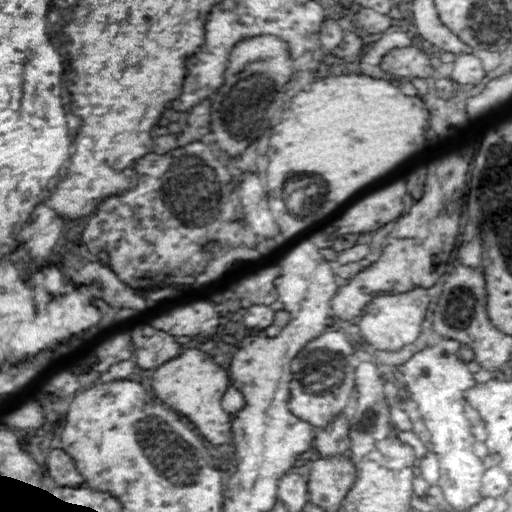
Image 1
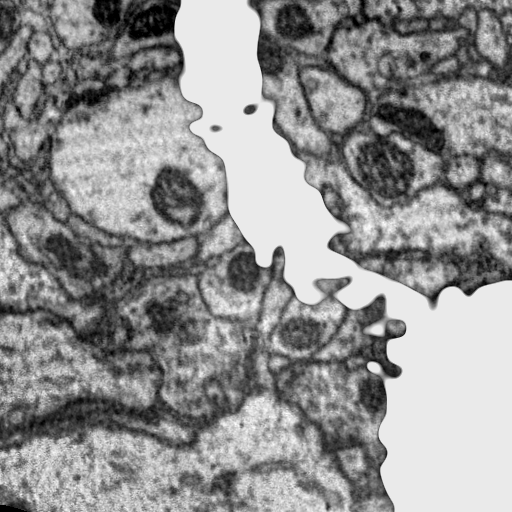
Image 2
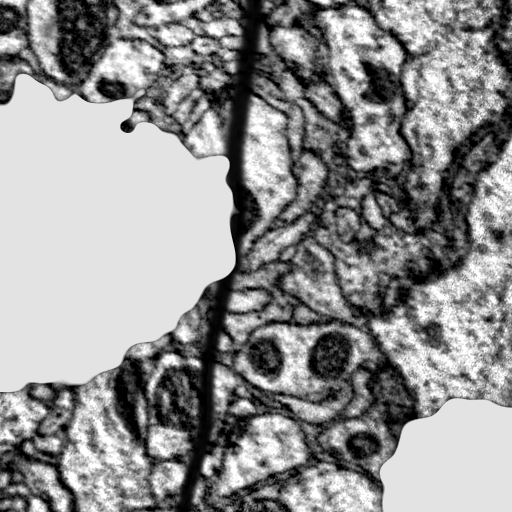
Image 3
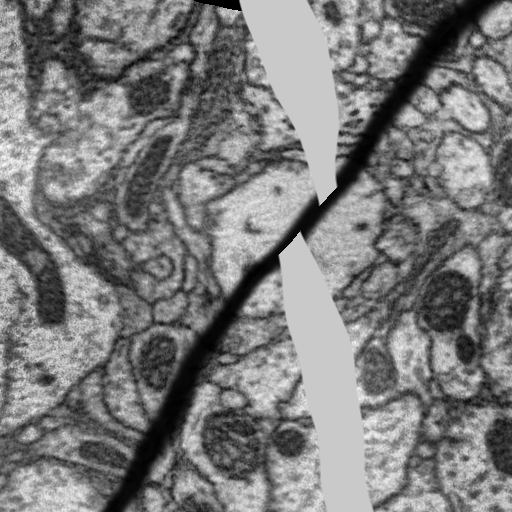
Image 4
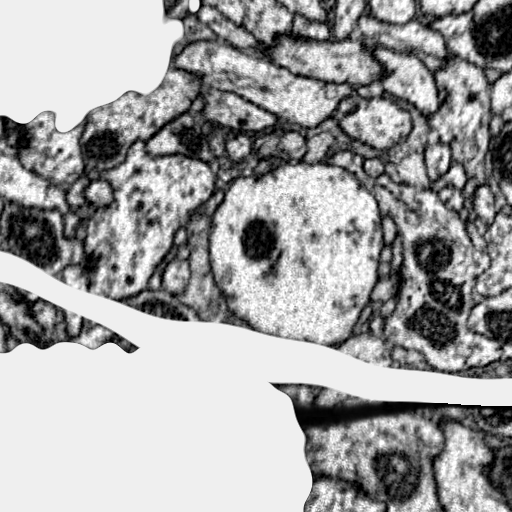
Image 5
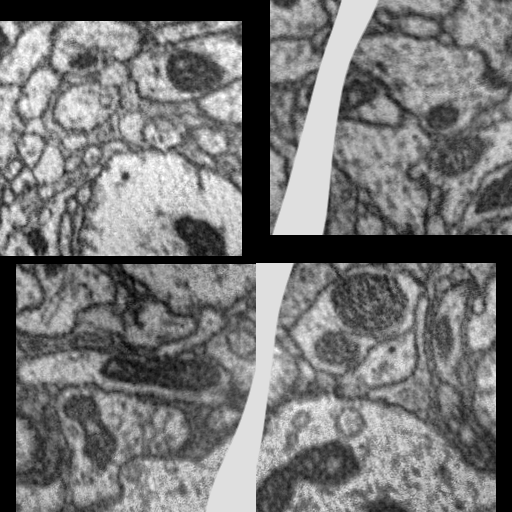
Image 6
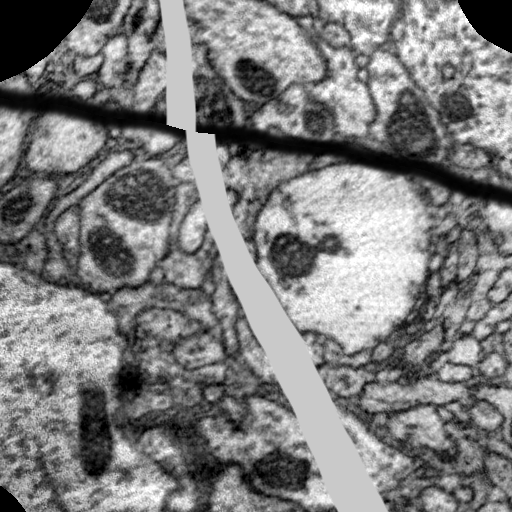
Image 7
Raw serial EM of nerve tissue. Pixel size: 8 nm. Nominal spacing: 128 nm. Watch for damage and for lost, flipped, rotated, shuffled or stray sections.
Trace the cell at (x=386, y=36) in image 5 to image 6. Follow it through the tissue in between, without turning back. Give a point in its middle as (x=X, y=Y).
(x=34, y=46)

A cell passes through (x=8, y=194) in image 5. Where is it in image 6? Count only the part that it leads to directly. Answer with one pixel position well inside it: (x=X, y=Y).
(x=459, y=164)

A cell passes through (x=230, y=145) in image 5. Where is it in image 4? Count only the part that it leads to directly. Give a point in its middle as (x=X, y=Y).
(x=382, y=281)

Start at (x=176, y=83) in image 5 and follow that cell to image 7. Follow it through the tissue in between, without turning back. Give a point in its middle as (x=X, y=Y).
(x=262, y=52)

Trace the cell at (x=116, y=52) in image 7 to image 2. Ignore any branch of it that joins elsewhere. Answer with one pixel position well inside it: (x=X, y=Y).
(x=462, y=173)

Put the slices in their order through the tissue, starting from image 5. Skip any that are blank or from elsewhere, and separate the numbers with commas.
5, 6, 4, 7, 3, 2, 1

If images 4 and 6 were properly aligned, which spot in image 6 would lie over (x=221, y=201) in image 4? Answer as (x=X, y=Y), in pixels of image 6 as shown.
(x=170, y=307)

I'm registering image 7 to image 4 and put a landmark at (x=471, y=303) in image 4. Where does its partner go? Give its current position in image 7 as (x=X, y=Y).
(x=436, y=129)

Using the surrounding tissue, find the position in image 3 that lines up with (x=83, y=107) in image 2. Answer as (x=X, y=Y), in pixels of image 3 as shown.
(x=224, y=87)

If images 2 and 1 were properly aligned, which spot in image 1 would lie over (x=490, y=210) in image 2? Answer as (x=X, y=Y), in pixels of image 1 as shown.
(x=284, y=487)

